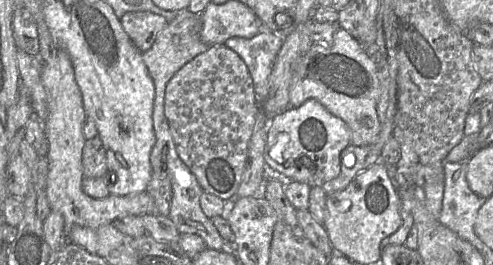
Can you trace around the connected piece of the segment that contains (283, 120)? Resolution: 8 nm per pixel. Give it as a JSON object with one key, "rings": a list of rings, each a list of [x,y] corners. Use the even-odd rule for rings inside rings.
{"rings":[[[308,99],[300,106],[289,106],[270,118],[264,161],[269,172],[284,181],[293,180],[321,186],[339,174],[341,152],[349,144],[351,144],[351,131],[347,124],[316,99]],[[303,160],[306,161],[305,165],[302,164]]]}

